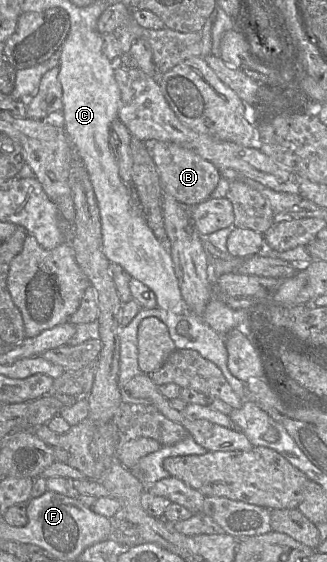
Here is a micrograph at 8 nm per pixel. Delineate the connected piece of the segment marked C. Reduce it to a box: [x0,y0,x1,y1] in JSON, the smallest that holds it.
[59,26,188,314]

